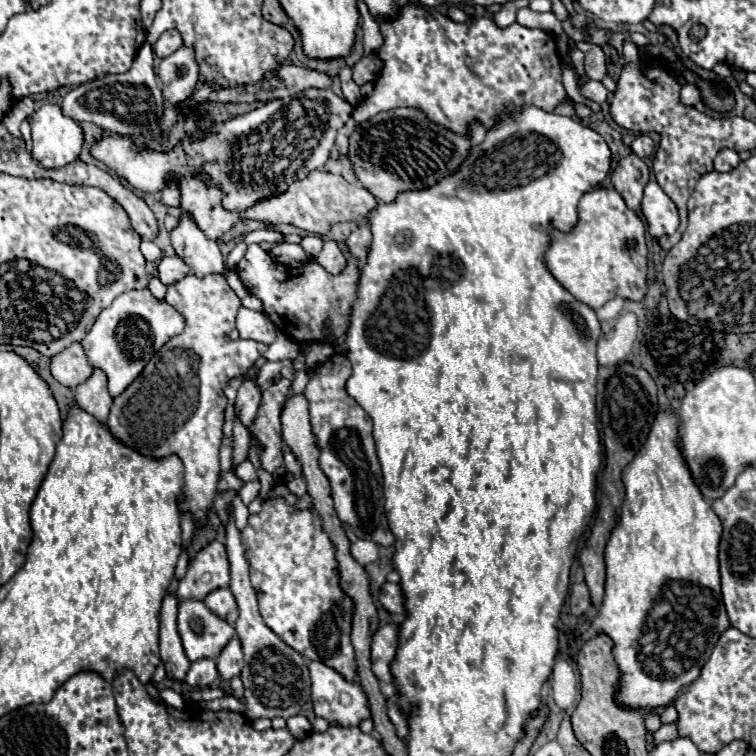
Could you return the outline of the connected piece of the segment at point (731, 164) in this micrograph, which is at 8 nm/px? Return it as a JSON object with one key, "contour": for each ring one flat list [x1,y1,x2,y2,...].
{"contour":[[720,150,714,158,714,170,716,172,730,172,740,164,740,156,734,150]]}

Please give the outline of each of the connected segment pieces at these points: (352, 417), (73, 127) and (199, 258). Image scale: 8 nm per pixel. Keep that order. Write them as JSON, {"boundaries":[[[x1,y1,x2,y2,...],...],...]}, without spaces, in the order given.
{"boundaries":[[[334,354,316,368,314,378,308,382,304,394,310,404,312,432,320,446,320,468,332,486,334,508,340,520,354,528,358,538,374,540,380,546,392,546,394,534,388,528,382,496,382,470,372,438,372,420,368,414,346,394,346,380,352,374,348,358]],[[44,104,40,110,36,110,30,116,30,126,32,126,32,156,44,166,44,168,60,168,70,162,74,162,84,146,84,130,82,126,68,118,58,104]],[[182,212,176,228,170,232,170,238,176,254,186,260,196,276,224,272,224,260,216,242,206,238,206,234,196,226,190,212]]]}

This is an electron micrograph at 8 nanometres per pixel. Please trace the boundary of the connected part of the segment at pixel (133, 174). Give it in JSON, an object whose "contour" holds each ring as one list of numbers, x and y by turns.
{"contour":[[106,136,92,148,92,154,94,158,102,160,106,166,116,170,120,176,124,176,130,182,130,186,134,186,136,190,144,190,144,192,162,190,166,186,168,176,172,172,178,172,178,174,184,172,184,164,188,164,188,152,184,152,184,140,168,152,150,152,150,150,134,148,128,138]]}

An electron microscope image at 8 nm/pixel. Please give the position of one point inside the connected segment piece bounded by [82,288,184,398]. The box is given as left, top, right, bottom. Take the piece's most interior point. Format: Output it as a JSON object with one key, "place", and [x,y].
{"place":[136,325]}

